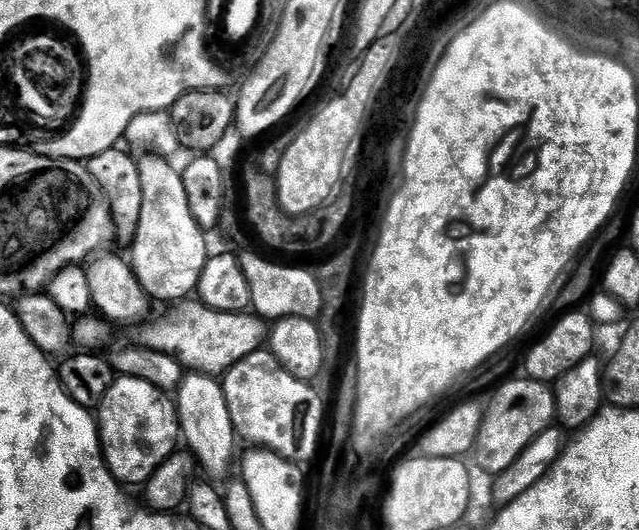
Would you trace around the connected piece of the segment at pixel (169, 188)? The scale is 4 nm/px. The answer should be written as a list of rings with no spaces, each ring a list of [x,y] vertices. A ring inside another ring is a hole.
[[[157,153],[146,154],[138,159],[144,205],[140,207],[140,225],[132,244],[134,252],[128,259],[147,296],[166,303],[162,305],[173,305],[189,300],[197,292],[200,273],[204,273],[208,258],[208,235],[192,217],[192,209],[188,209],[188,193],[184,193],[181,170],[174,168],[169,158]]]

